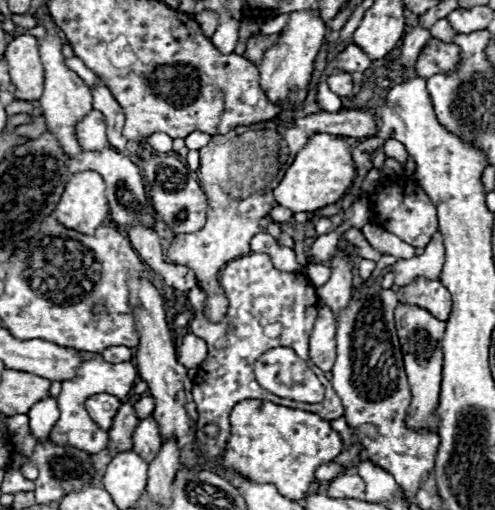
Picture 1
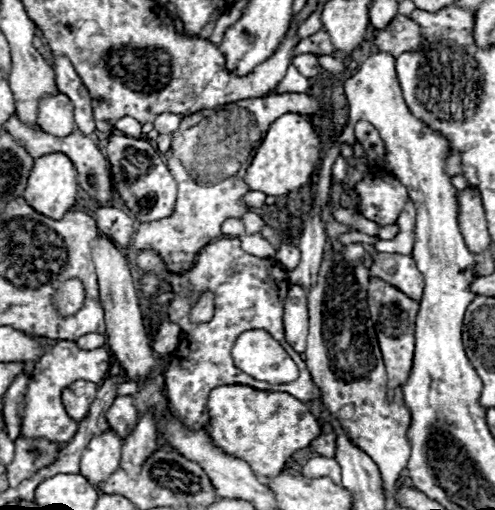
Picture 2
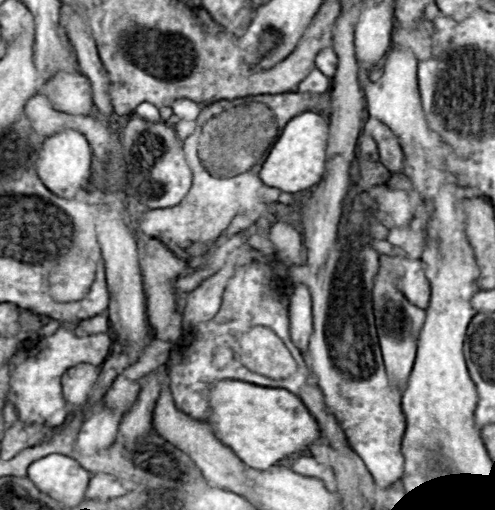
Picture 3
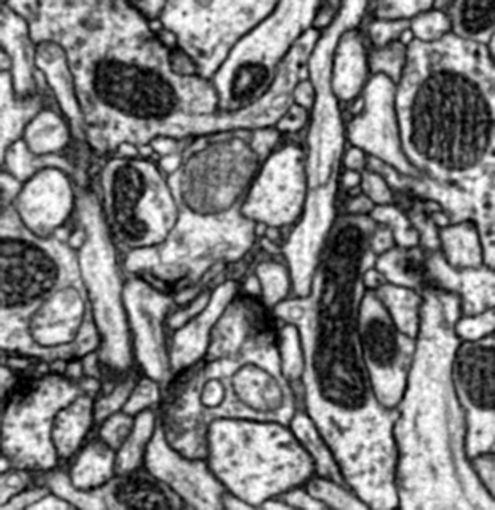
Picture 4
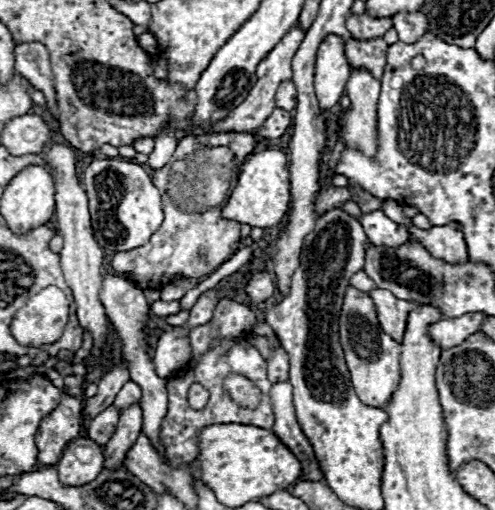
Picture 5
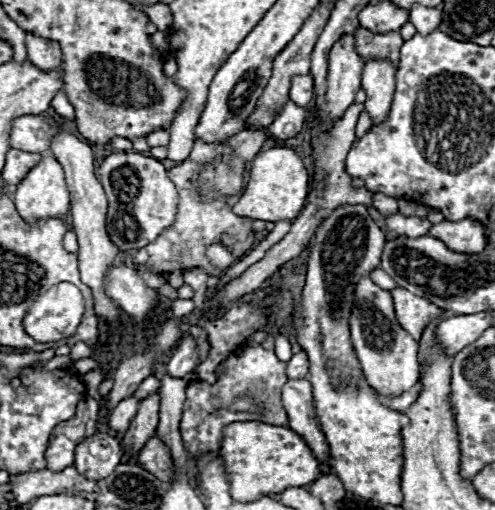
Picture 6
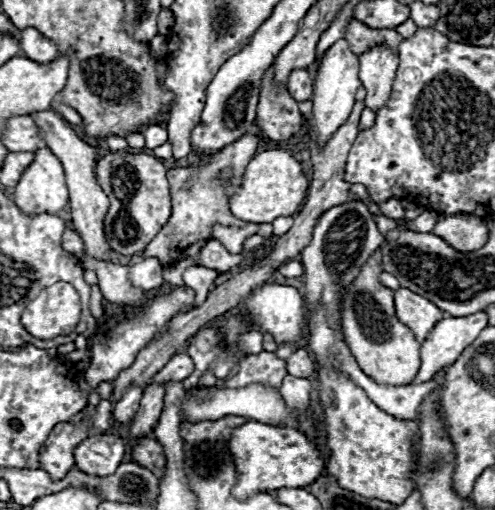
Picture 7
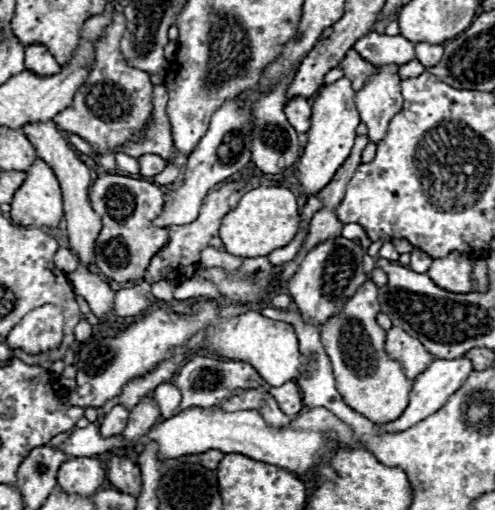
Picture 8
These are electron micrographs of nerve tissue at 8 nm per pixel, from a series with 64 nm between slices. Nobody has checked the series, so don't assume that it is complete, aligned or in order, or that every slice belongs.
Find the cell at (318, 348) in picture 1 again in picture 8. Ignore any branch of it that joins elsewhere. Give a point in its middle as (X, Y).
(291, 404)

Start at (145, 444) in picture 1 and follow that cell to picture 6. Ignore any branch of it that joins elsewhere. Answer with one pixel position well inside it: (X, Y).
(120, 421)

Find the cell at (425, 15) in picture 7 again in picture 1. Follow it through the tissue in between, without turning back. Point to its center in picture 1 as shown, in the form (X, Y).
(478, 18)

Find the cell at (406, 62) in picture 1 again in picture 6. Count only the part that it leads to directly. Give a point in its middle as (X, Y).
(384, 17)

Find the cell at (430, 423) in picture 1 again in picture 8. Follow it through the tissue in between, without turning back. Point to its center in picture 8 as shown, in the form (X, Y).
(372, 383)

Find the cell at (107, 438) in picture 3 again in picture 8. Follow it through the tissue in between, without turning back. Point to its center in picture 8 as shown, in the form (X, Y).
(82, 475)

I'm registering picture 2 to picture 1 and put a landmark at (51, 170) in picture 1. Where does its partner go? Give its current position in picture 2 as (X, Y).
(21, 156)

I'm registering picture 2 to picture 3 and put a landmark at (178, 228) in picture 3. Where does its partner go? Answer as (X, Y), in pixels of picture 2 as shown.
(168, 239)

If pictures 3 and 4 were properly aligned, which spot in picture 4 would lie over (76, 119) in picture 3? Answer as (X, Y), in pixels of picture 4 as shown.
(57, 162)

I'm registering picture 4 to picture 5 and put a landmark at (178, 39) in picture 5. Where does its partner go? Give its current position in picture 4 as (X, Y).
(194, 36)

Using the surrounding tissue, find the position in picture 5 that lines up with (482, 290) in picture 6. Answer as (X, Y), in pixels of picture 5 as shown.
(466, 293)

